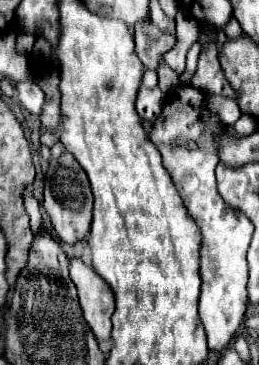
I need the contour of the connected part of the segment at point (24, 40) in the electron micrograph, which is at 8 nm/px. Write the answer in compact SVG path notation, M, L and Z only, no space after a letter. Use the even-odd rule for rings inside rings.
M21 33L17 37L17 49L19 49L19 53L23 53L23 55L27 55L27 51L31 53L33 51L33 43L35 43L35 37L31 33Z

